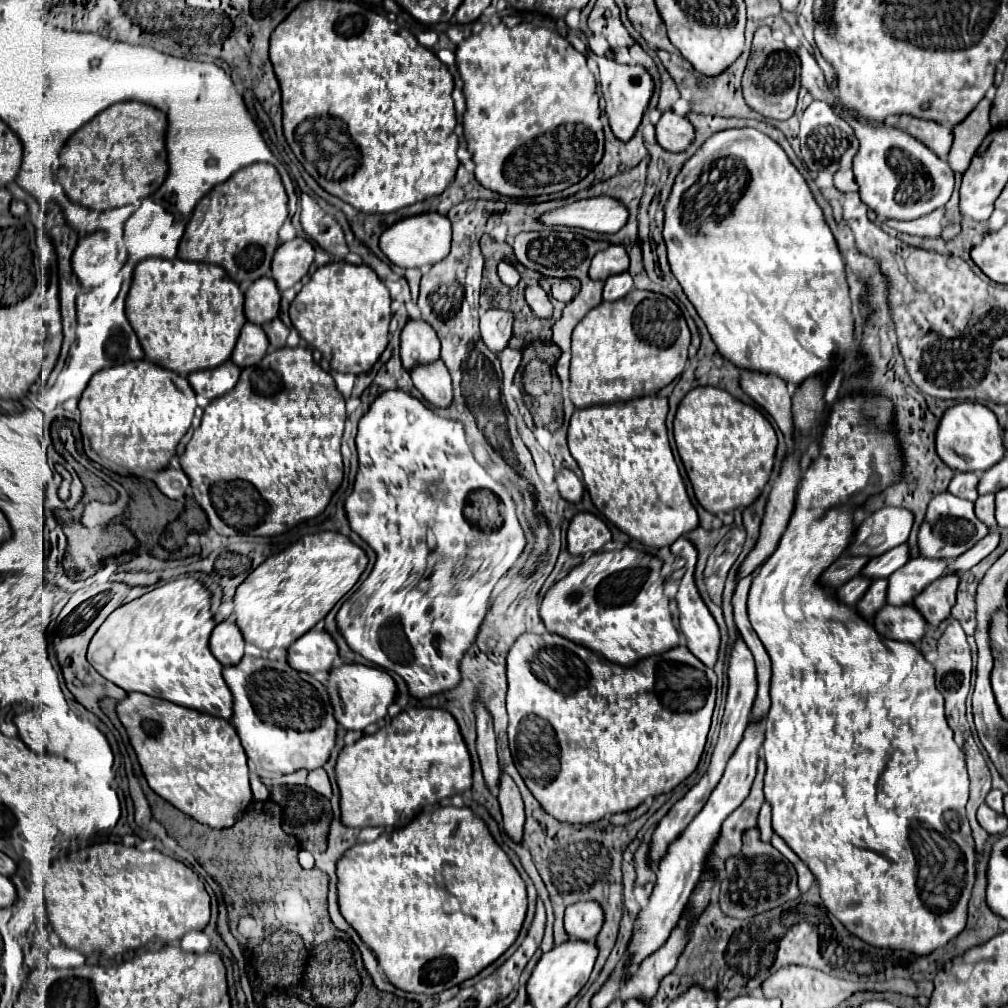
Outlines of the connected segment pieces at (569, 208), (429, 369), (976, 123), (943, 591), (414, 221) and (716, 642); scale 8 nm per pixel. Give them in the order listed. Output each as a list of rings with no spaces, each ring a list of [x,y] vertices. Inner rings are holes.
[[[598,195],[590,199],[580,199],[568,203],[564,207],[546,211],[538,219],[542,225],[564,225],[564,227],[580,227],[596,233],[618,233],[628,221],[628,209],[622,201]]]
[[[436,361],[434,365],[416,367],[414,371],[410,371],[410,377],[414,381],[414,387],[430,405],[438,409],[446,409],[452,405],[452,381],[442,361]]]
[[[984,97],[974,107],[974,111],[962,123],[958,123],[954,127],[954,141],[952,141],[950,153],[946,157],[946,161],[954,173],[962,175],[968,169],[980,143],[990,133],[988,113],[990,113],[990,99]]]
[[[942,575],[914,599],[914,607],[922,617],[926,617],[930,627],[936,629],[946,617],[950,617],[950,611],[956,603],[956,587],[958,575]]]
[[[422,213],[408,217],[406,221],[398,221],[398,225],[392,225],[386,229],[386,233],[382,233],[380,249],[390,259],[390,263],[402,269],[434,265],[450,253],[450,221],[440,213]]]
[[[694,571],[684,575],[676,601],[680,609],[680,627],[688,637],[690,651],[704,665],[713,668],[720,649],[720,627],[694,585]]]

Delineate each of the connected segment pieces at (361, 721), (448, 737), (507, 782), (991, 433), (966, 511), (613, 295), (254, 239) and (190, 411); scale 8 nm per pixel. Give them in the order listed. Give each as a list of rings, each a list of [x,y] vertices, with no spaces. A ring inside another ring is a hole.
[[[360,663],[334,667],[330,671],[330,683],[340,693],[340,701],[332,701],[334,717],[340,727],[354,729],[354,731],[362,731],[368,725],[384,719],[388,715],[388,707],[390,707],[390,703],[394,703],[396,691],[398,691],[394,679],[384,669],[376,669],[376,667],[368,667],[368,665],[360,665]]]
[[[408,707],[388,725],[372,735],[364,735],[354,745],[346,745],[336,763],[336,783],[340,789],[342,823],[346,827],[400,827],[408,825],[424,805],[440,803],[472,787],[472,759],[456,719],[444,709]]]
[[[502,771],[498,783],[498,803],[504,817],[504,831],[514,839],[522,841],[522,825],[524,825],[524,803],[516,783],[510,779],[506,771]]]
[[[970,401],[956,403],[944,411],[936,427],[936,453],[952,471],[970,471],[980,475],[1004,457],[1002,431],[1004,429],[998,425],[996,415],[988,407]]]
[[[940,493],[928,503],[924,521],[918,529],[918,549],[922,557],[952,561],[954,557],[964,553],[972,545],[976,545],[976,541],[980,541],[986,535],[988,535],[988,529],[976,519],[974,505],[970,501],[954,497],[952,493]]]
[[[628,271],[624,273],[618,273],[618,275],[610,275],[606,281],[604,281],[604,301],[616,301],[616,299],[622,299],[630,289],[634,287],[632,283],[632,277]]]
[[[252,163],[200,199],[186,225],[178,257],[182,261],[220,265],[234,281],[248,285],[268,275],[274,251],[278,249],[278,231],[286,219],[288,197],[276,167],[270,163]]]
[[[140,359],[140,361],[130,361],[124,365],[116,365],[110,369],[104,369],[102,373],[96,373],[88,387],[84,389],[78,409],[82,413],[80,419],[80,431],[82,431],[82,441],[84,441],[84,451],[86,455],[100,463],[102,467],[124,473],[124,475],[136,475],[140,477],[146,471],[160,471],[168,467],[170,459],[176,455],[176,447],[180,439],[186,435],[186,431],[192,425],[194,411],[196,411],[196,393],[190,387],[188,379],[162,369],[160,365]]]

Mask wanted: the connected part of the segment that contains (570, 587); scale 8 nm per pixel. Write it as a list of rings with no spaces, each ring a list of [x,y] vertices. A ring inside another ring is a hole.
[[[632,547],[594,553],[544,595],[540,617],[548,631],[578,641],[620,665],[672,649],[680,635],[672,623],[660,567],[658,557]]]

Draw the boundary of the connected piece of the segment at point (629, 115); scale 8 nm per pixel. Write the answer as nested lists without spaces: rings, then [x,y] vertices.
[[[598,57],[596,63],[600,67],[600,87],[606,97],[606,113],[610,119],[610,127],[620,141],[628,141],[636,133],[644,111],[654,95],[654,79],[642,65],[620,65],[614,59],[606,57]]]

